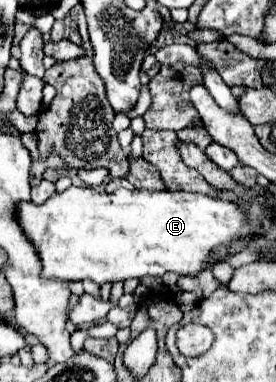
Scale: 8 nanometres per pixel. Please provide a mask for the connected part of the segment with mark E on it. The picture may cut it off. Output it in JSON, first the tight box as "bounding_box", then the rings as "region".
{"bounding_box":[17,187,259,285],"region":[[[69,187],[63,193],[55,193],[53,197],[49,197],[43,205],[35,205],[33,201],[21,201],[17,205],[17,223],[23,229],[23,233],[27,235],[27,239],[33,243],[35,251],[39,253],[41,259],[41,273],[43,277],[51,279],[61,279],[61,281],[83,281],[83,279],[91,279],[97,285],[103,283],[115,283],[115,281],[125,281],[131,277],[145,277],[145,275],[153,275],[153,277],[161,277],[165,271],[175,271],[177,275],[197,275],[201,269],[205,269],[205,261],[209,251],[219,245],[219,243],[233,243],[233,241],[243,241],[243,237],[251,237],[253,233],[259,233],[259,221],[247,221],[243,209],[239,209],[235,203],[223,201],[221,197],[207,197],[207,195],[199,195],[199,193],[185,193],[185,191],[127,191],[127,189],[117,189],[115,193],[107,195],[105,191],[97,191],[93,187]]]}

